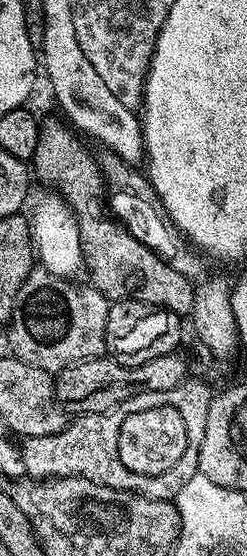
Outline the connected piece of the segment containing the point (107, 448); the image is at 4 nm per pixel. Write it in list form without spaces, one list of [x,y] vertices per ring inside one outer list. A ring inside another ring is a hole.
[[[118,405],[94,415],[78,415],[59,433],[26,438],[20,444],[26,476],[38,481],[48,481],[81,475],[104,487],[114,487],[117,491],[131,491],[152,499],[172,500],[174,488],[164,487],[161,484],[164,483],[162,476],[132,472],[121,458],[119,429],[122,427],[124,412],[124,408]]]

